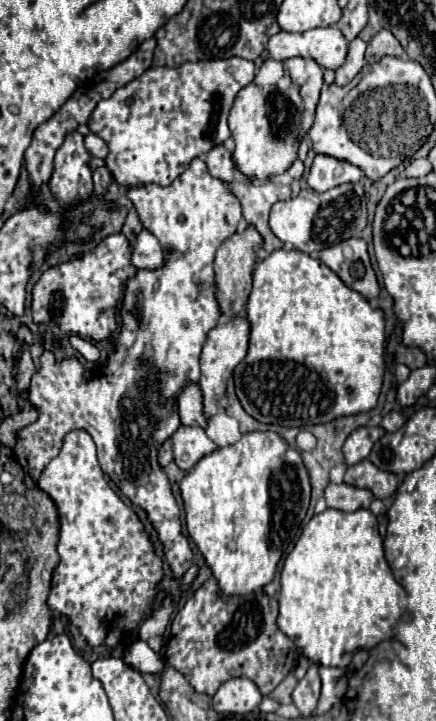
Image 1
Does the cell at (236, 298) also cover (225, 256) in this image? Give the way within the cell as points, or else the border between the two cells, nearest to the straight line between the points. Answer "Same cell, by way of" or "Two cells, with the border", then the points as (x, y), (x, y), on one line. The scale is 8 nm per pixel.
Same cell, by way of (240, 275)

